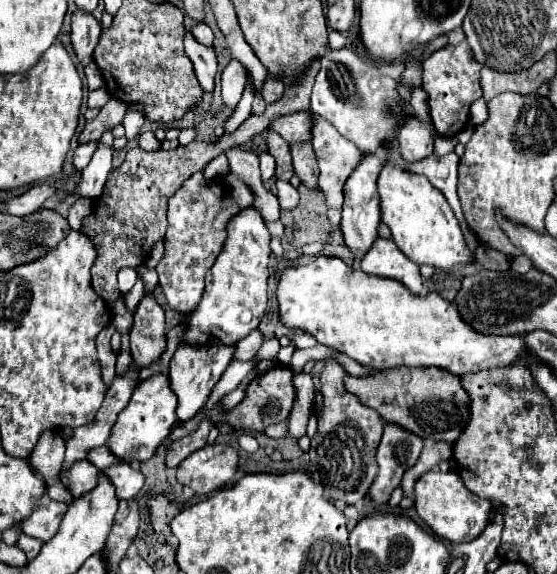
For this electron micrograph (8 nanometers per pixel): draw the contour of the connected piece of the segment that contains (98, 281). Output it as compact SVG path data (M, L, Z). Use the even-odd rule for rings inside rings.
M319 59L313 61L313 65L301 77L297 77L295 83L287 85L283 99L273 105L267 105L261 115L251 115L235 133L221 135L215 143L193 141L189 145L179 145L173 151L161 149L155 153L143 151L141 147L133 147L127 151L123 165L109 173L107 183L103 187L103 195L99 197L99 201L93 203L93 213L85 217L81 225L81 233L89 235L93 239L93 245L97 247L97 259L91 267L91 279L95 293L105 299L107 307L113 307L113 303L117 301L117 271L123 267L139 267L141 263L145 263L153 245L165 237L167 201L181 187L181 183L193 173L203 171L205 165L217 155L225 153L235 145L251 141L251 137L257 133L267 131L273 119L309 107L309 95L317 71Z

